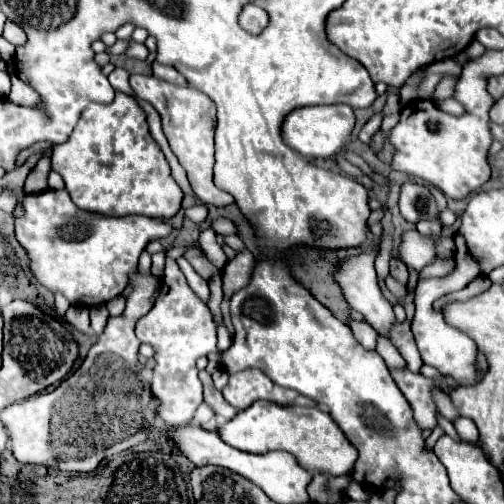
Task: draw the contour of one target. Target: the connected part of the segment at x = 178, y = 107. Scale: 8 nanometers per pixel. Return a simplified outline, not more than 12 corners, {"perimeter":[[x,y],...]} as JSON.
{"perimeter":[[130,75],[162,117],[194,193],[230,205],[212,181],[216,105],[194,87]]}

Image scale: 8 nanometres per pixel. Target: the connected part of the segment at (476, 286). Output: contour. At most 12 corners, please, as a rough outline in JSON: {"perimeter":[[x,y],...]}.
{"perimeter":[[478,277],[464,289],[433,304],[440,310],[449,303],[466,301],[487,290],[488,277]]}

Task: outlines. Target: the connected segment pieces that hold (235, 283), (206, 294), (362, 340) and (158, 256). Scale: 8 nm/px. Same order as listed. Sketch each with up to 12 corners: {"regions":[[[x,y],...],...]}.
{"regions":[[[242,251],[222,269],[226,295],[242,289],[254,271],[254,255]],[[184,257],[178,265],[190,289],[208,305],[210,287]],[[348,317],[352,329],[364,349],[376,347],[376,333],[366,321]],[[164,251],[152,255],[151,273],[163,276],[166,260]]]}

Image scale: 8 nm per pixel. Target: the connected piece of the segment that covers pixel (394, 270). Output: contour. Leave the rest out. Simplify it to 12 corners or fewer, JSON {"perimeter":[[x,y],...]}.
{"perimeter":[[399,259],[390,261],[390,274],[403,285],[408,283],[407,267]]}

